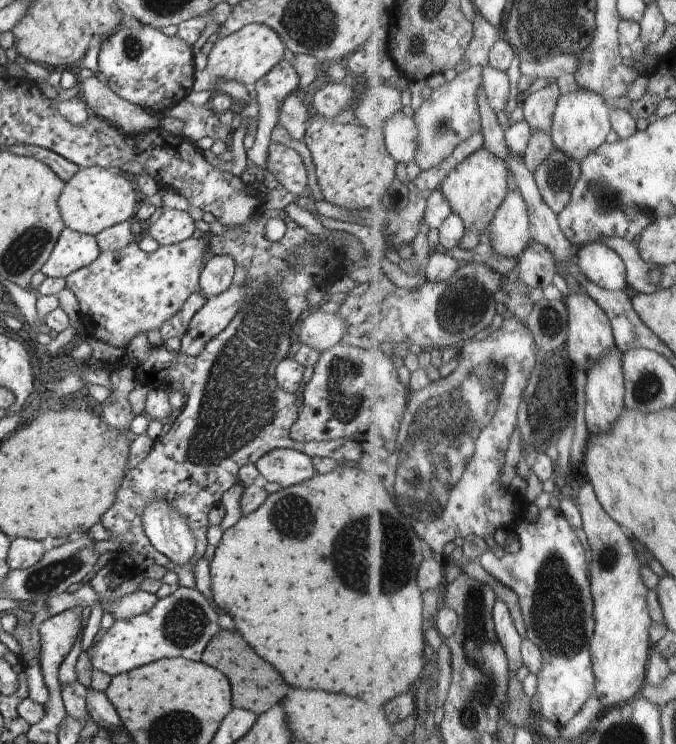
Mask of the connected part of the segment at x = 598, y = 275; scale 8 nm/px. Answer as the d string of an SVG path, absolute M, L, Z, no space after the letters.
M606 242L591 243L578 251L584 273L598 285L612 291L625 290L630 284L627 261Z

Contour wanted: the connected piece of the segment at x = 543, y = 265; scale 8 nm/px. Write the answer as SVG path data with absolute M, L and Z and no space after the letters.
M534 242L531 248L519 259L520 276L532 289L545 289L554 284L554 278L560 274L559 264L552 250L543 243Z

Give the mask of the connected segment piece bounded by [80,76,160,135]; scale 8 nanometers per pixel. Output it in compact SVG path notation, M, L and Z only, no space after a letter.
M95 76L81 82L80 94L90 114L118 126L126 135L151 132L160 126L155 116L123 100Z

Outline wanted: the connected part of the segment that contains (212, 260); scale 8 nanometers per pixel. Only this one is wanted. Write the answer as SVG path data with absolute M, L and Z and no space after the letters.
M231 254L210 256L199 277L200 294L206 299L223 294L233 284L235 266Z

